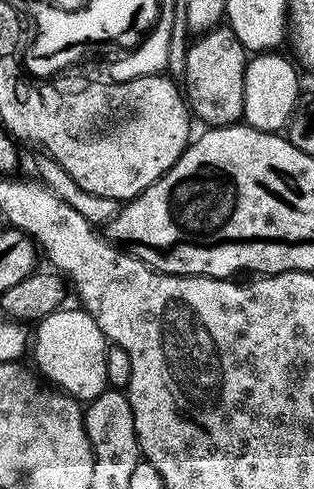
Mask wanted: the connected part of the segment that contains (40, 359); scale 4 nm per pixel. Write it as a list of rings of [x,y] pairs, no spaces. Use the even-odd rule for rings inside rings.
[[[60,307],[59,311],[51,312],[38,321],[36,330],[33,332],[33,352],[35,348],[34,367],[54,387],[58,388],[60,393],[68,396],[74,396],[80,402],[90,402],[96,400],[98,396],[108,387],[107,384],[107,348],[109,341],[104,336],[103,331],[97,326],[95,319],[89,315],[82,307],[75,308]]]

